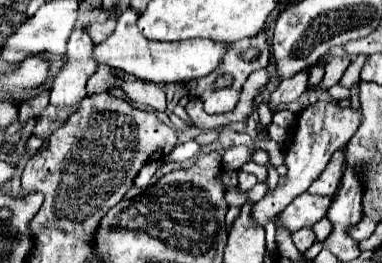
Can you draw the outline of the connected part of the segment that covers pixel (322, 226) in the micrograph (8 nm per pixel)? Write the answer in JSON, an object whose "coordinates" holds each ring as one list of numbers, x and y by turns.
{"coordinates":[[322,219,322,221,318,221,318,223,312,225,312,231,314,231,314,235,316,235,316,241,324,241,324,239,330,235,332,225,328,223,328,219]]}

